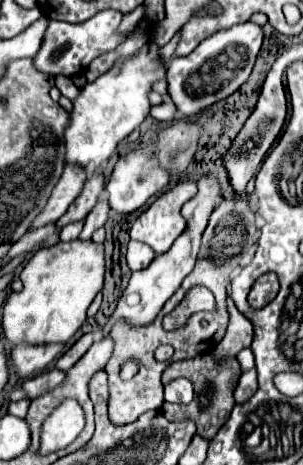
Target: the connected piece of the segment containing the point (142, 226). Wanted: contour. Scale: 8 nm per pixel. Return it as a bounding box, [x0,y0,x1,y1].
[131,180,197,254]

